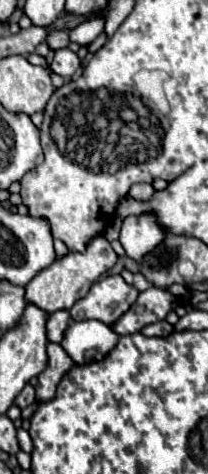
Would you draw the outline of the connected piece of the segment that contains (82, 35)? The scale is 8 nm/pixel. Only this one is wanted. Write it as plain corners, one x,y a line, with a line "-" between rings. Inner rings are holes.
98,17
98,19
86,21
86,23
82,23
80,27
68,31
68,35
70,35
70,39
72,39
74,43
78,43
78,45
88,45
88,43
92,43
102,31
104,31
104,19

